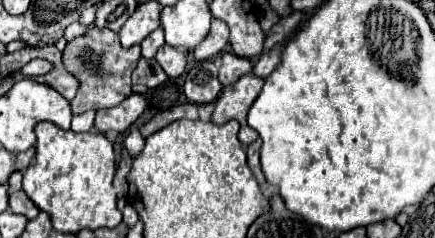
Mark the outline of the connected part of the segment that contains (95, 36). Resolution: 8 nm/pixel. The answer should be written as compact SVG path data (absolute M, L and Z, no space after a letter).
M88 27L84 35L66 43L62 57L64 57L64 67L68 69L68 73L72 73L78 79L78 85L80 85L76 97L70 101L72 113L80 115L90 109L98 111L104 107L120 105L132 93L130 75L140 59L140 45L124 49L114 31Z

